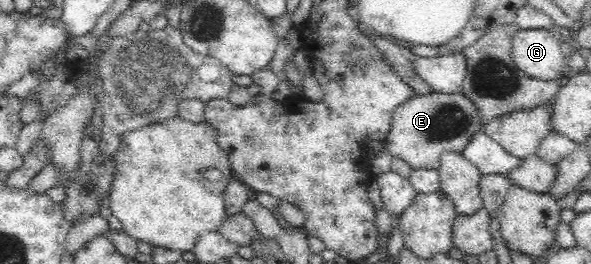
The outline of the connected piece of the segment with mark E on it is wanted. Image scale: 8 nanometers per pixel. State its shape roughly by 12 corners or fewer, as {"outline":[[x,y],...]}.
{"outline":[[461,92],[415,94],[395,110],[391,155],[439,169],[485,124]]}

